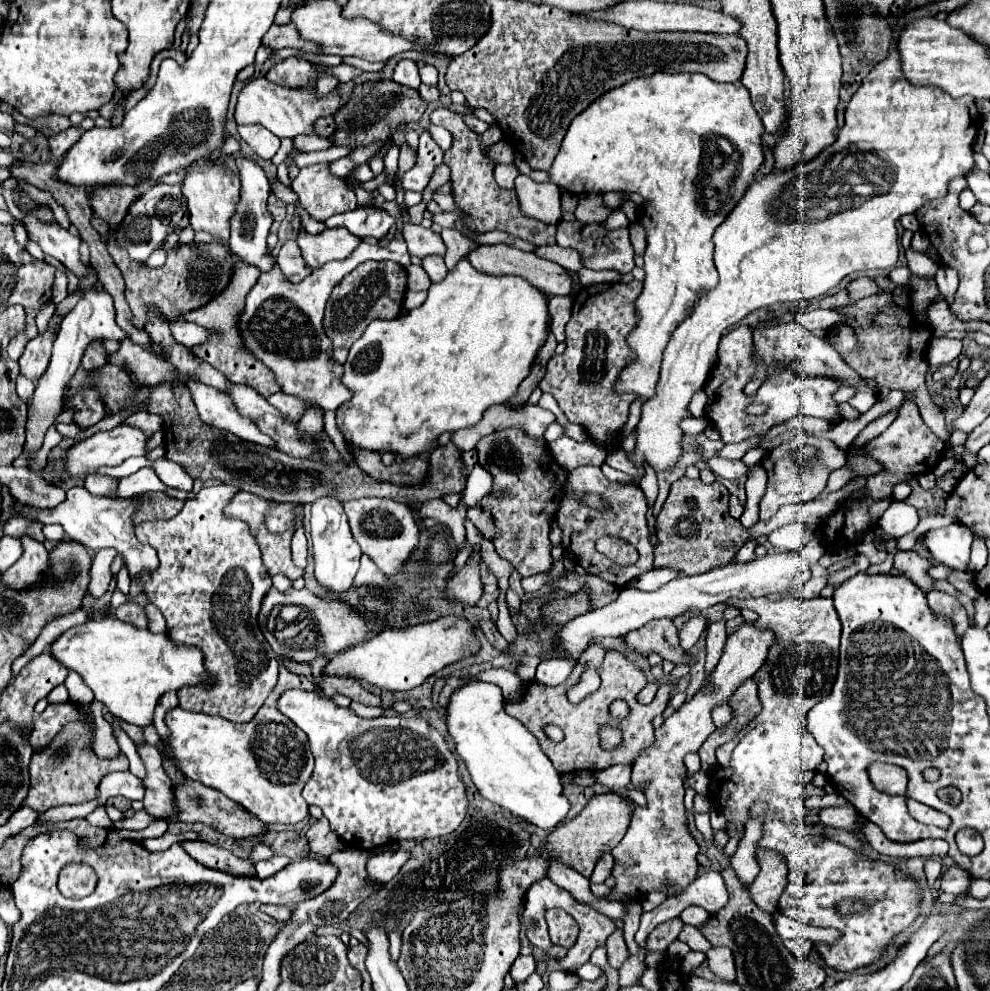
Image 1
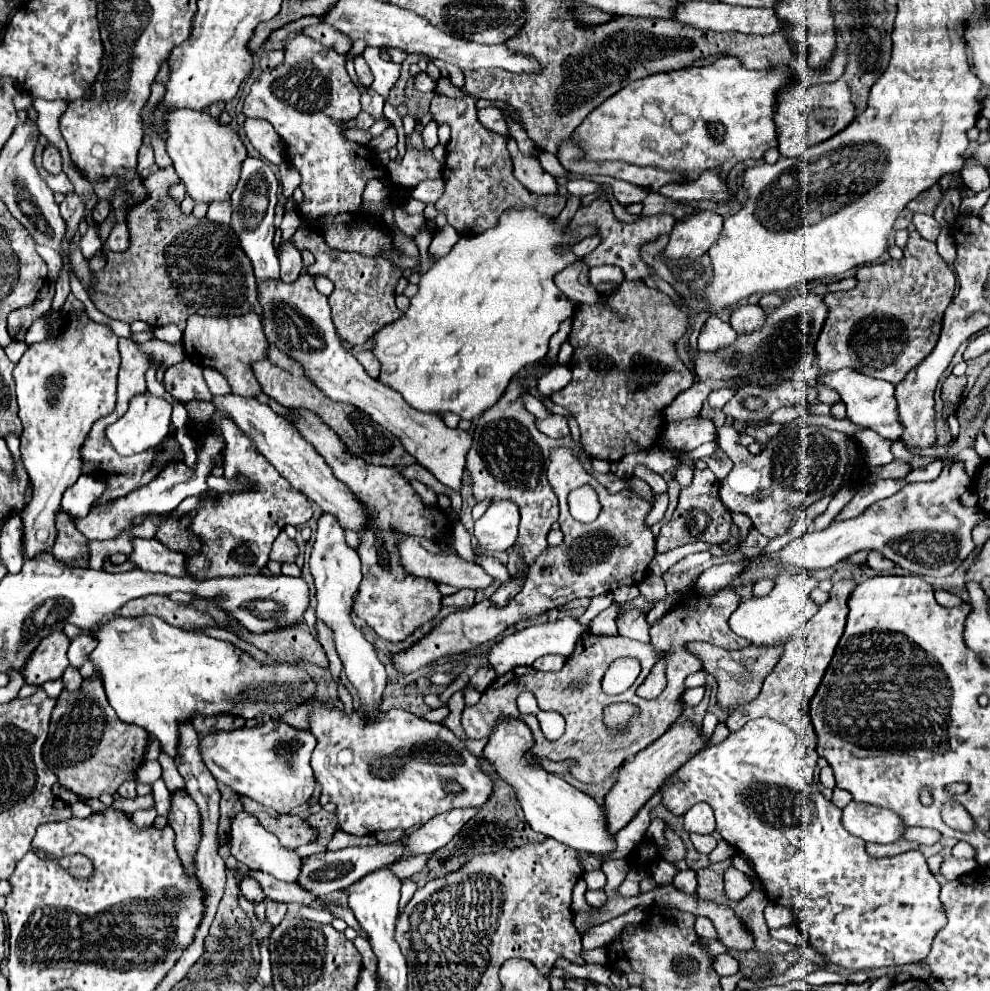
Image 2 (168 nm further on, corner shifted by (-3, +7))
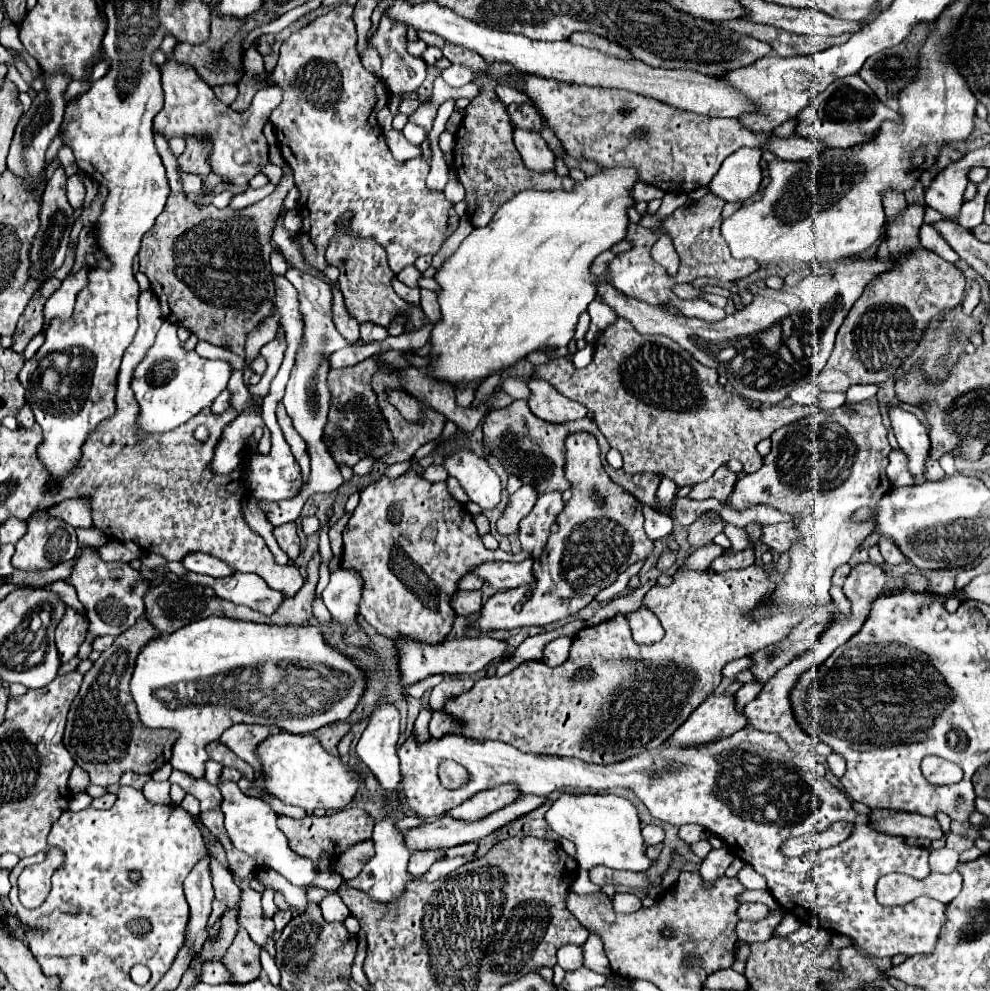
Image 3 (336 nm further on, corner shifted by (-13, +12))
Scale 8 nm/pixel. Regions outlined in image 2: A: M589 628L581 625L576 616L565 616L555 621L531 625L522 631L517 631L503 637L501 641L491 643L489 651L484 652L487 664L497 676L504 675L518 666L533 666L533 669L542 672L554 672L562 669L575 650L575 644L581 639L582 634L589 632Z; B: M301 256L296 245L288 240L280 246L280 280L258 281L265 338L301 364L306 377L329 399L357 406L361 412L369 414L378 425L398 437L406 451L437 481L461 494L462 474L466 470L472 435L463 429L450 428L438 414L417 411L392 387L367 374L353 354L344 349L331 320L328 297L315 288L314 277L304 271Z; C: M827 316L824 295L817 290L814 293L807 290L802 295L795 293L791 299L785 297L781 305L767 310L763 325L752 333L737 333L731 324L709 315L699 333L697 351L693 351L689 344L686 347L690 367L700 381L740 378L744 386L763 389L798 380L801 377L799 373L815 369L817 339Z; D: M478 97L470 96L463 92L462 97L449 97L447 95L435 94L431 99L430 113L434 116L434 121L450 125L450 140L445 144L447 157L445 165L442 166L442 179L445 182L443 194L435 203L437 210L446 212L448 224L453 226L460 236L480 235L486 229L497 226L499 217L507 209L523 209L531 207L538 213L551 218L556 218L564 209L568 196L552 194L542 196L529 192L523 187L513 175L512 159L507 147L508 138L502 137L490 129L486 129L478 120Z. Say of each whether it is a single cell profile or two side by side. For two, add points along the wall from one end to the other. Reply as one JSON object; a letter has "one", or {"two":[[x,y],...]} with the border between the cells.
{"A":{"two":[[565,658],[561,654],[545,653],[539,656],[532,665]]},"B":{"two":[[303,270],[293,282],[279,280]]},"C":{"two":[[737,333],[735,339],[724,347],[719,347],[714,351],[698,349]]},"D":"one"}

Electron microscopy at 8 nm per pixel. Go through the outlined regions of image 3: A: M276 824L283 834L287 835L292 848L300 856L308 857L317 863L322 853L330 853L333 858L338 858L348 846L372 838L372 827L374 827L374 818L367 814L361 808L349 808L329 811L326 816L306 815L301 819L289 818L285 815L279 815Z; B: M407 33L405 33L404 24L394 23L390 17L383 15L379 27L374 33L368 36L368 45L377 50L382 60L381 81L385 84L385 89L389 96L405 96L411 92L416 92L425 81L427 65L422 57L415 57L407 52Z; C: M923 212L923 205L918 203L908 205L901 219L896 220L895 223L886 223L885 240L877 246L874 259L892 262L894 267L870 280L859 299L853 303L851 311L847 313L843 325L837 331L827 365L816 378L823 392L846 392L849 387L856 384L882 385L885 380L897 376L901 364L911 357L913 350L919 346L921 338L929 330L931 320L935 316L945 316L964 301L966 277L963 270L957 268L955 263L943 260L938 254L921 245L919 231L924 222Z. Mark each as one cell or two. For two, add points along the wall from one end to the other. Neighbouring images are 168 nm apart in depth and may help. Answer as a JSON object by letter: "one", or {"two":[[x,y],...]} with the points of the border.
{"A":"one","B":"one","C":"one"}

